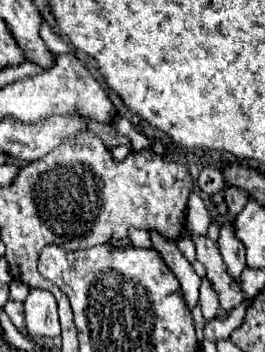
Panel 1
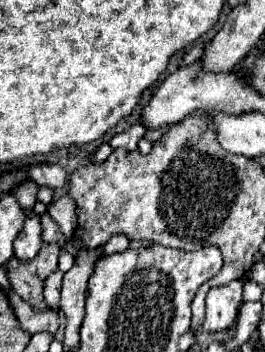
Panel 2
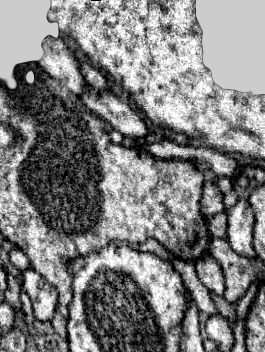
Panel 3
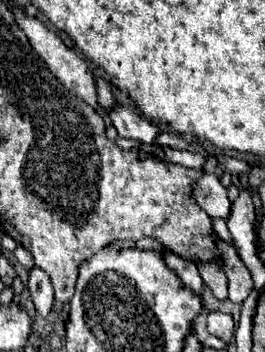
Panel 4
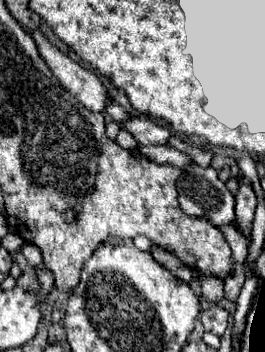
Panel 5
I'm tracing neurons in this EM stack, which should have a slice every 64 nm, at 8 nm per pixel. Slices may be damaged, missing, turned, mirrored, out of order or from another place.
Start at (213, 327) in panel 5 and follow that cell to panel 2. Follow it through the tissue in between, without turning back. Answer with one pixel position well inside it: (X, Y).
(38, 345)

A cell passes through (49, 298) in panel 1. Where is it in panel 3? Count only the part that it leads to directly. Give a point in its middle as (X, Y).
(44, 297)

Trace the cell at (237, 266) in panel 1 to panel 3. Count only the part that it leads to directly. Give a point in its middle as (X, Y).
(241, 217)

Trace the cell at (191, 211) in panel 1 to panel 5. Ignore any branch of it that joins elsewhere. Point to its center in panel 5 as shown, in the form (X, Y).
(203, 195)

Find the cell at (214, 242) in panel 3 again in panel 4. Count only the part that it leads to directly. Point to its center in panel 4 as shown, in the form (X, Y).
(240, 282)

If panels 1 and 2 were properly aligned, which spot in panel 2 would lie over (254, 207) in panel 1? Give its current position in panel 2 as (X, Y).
(9, 209)

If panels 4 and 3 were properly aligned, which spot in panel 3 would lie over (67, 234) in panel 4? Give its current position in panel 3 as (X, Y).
(68, 234)

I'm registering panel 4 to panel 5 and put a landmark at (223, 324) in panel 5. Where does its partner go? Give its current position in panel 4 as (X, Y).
(230, 324)

